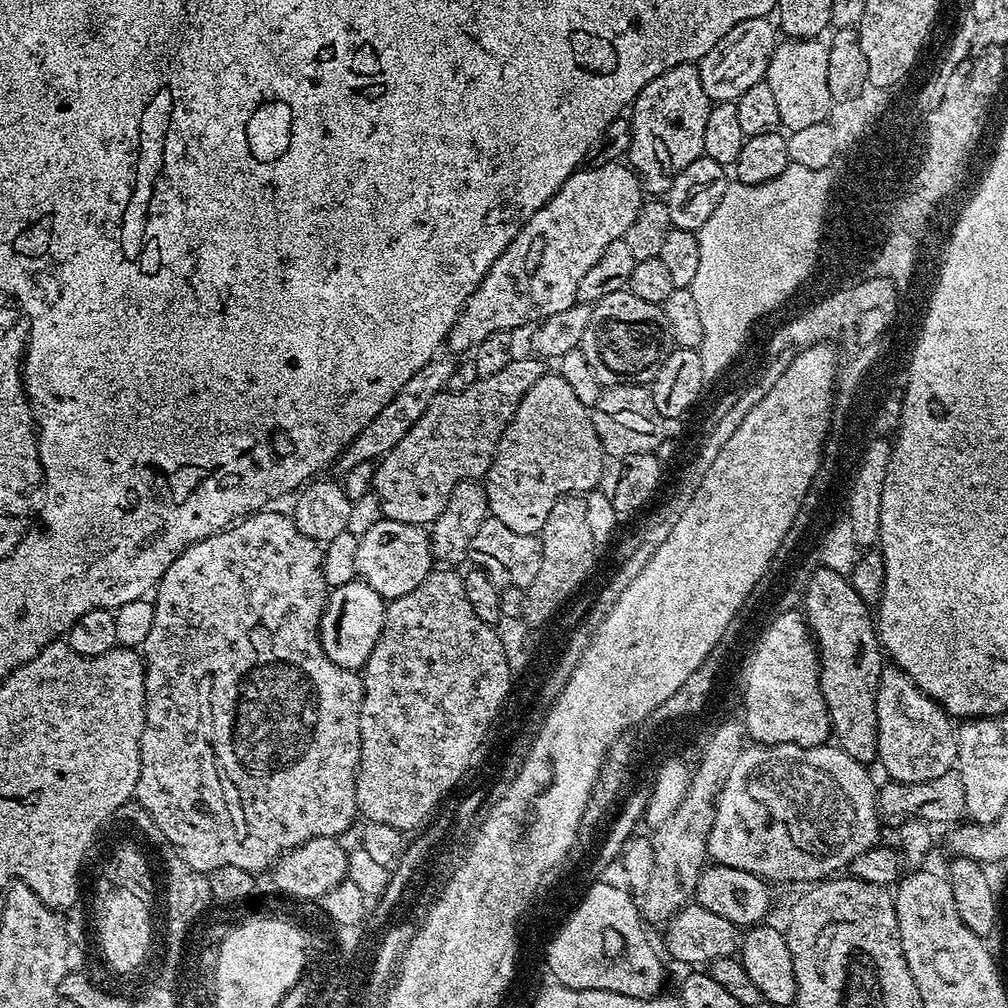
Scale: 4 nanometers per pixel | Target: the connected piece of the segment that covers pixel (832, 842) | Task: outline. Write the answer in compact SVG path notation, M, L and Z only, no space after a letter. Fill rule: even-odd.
M757 744L745 747L743 752L738 754L738 762L730 770L730 778L724 780L720 796L716 799L716 817L708 835L708 855L713 861L722 866L734 866L765 881L772 880L797 880L798 883L807 885L809 882L819 882L831 877L839 870L847 869L849 862L858 858L866 850L870 850L881 843L880 827L882 821L879 812L876 810L876 793L878 791L877 781L872 781L869 769L865 765L854 762L850 754L846 754L841 748L835 746L821 746L818 748L803 748L793 744Z

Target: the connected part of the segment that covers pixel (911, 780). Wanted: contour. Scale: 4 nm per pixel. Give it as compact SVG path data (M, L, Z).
M895 666L884 667L880 675L876 705L878 706L877 761L878 764L881 764L889 779L896 780L902 784L917 784L953 771L957 763L958 748L953 719L944 711L944 707L937 700L931 700L926 693L918 690L916 683L901 668Z

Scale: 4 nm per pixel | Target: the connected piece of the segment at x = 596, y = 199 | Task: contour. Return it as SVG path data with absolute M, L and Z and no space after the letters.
M617 162L597 168L581 167L573 172L571 178L554 194L554 198L547 200L542 210L538 210L525 222L510 246L506 246L494 266L490 266L474 294L470 294L450 330L446 341L447 351L452 354L471 353L482 342L482 338L490 338L490 334L512 332L527 324L535 325L548 316L577 304L578 281L586 275L590 266L594 266L594 262L598 262L598 258L602 258L602 253L606 246L610 246L610 242L624 239L634 218L638 218L638 210L644 205L645 199L640 179L627 163Z

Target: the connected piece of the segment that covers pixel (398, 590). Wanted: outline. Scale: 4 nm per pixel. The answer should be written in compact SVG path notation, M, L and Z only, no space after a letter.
M381 519L366 530L357 542L356 576L378 590L385 602L410 594L422 578L434 571L432 542L429 533L421 525Z

